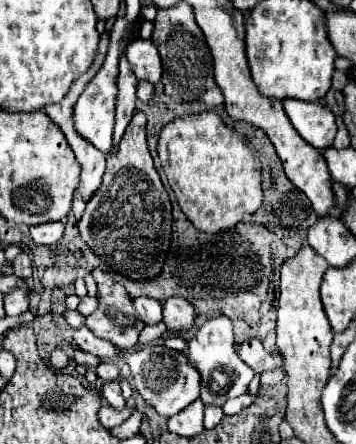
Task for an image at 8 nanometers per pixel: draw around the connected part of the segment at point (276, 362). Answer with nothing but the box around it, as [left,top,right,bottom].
[235,340,283,372]

